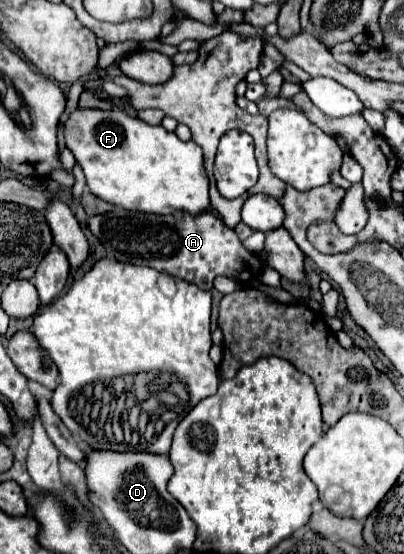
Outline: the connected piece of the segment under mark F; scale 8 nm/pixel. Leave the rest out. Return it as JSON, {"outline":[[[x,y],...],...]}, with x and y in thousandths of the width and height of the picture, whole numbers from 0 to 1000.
{"outline":[[[191,193],[176,200],[171,215],[156,222],[161,262],[181,276],[186,291],[200,298],[220,345],[290,374],[314,381],[349,381],[349,384],[428,384],[428,381],[463,381],[463,384],[498,384],[517,377],[517,323],[502,301],[502,273],[478,255],[448,255],[433,240],[408,236],[399,226],[369,226],[344,211],[314,208],[304,197],[200,197]]]}

